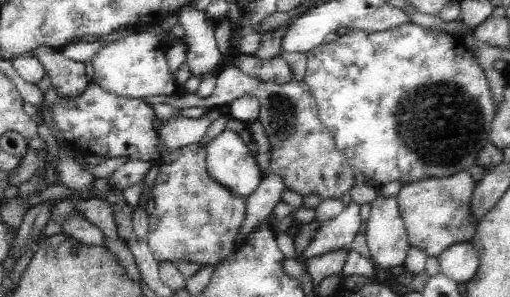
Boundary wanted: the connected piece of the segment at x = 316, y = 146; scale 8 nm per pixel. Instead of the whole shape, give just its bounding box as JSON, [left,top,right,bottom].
[144,65,355,200]

